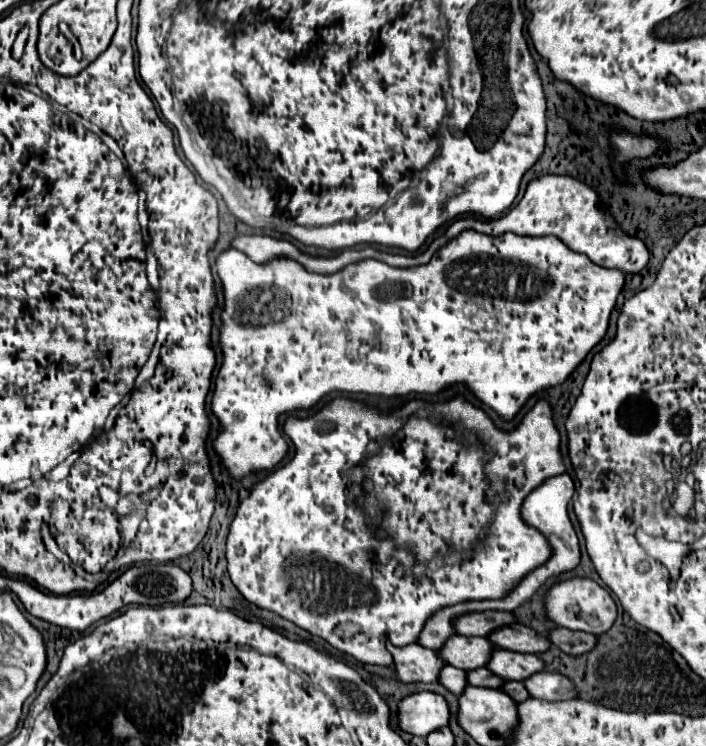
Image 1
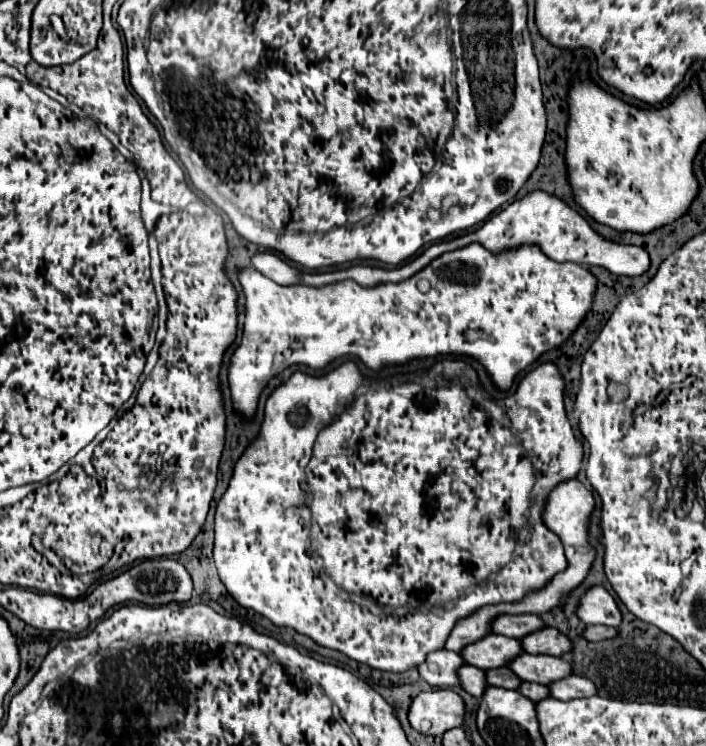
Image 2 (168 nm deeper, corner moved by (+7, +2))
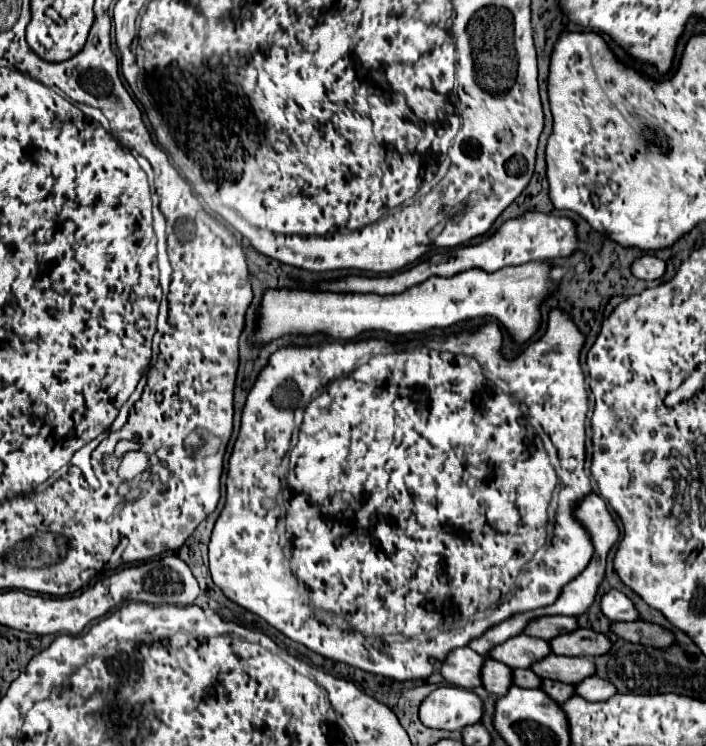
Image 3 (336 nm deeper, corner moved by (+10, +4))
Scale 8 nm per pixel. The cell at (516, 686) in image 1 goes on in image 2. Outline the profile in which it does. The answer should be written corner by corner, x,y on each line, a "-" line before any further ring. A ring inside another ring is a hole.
521,682
519,692
525,694
525,698
531,698
533,702
539,702
541,698
549,696
549,688
543,684
533,684
533,682

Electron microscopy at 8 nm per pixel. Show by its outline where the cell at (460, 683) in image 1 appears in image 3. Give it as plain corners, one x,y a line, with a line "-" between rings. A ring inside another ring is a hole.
486,660
484,668
482,668
482,682
484,682
484,688
488,692
494,692
498,696
504,696
510,686
514,684
514,680
510,680
512,676
512,668
498,662
498,660

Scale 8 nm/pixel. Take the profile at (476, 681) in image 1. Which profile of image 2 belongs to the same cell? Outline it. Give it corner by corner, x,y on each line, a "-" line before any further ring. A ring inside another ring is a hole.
505,666
501,668
491,668
491,670
485,670
485,680
489,686
499,686
499,688
513,688
517,690
521,680

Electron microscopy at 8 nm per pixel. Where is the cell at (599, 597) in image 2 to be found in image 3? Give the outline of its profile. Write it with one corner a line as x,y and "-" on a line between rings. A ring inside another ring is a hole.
610,590
608,594
604,594
602,612
612,622
628,622
628,620
640,618
634,602
624,592
618,592
618,590

